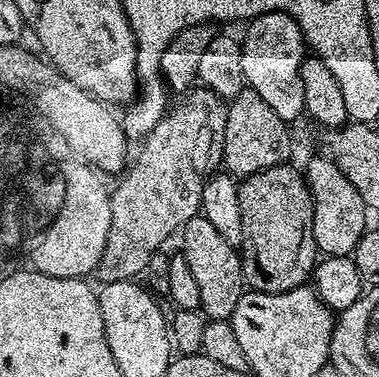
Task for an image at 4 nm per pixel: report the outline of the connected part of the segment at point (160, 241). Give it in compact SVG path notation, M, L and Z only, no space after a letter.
M195 87L190 90L182 98L180 105L175 105L164 112L163 117L157 123L157 127L153 127L153 131L148 137L142 138L139 149L139 154L134 154L133 160L126 166L125 172L118 178L119 186L110 190L111 194L111 218L109 219L109 239L105 251L99 260L99 268L97 270L97 277L100 277L100 282L106 283L108 281L129 281L139 276L146 270L149 259L153 259L155 253L160 252L164 248L163 244L170 239L171 236L178 234L182 230L185 223L189 223L189 219L200 216L201 213L201 195L202 189L205 187L209 175L214 174L216 170L223 164L223 148L225 147L225 128L223 128L223 109L228 105L224 98L219 97L212 89L204 89L202 87Z

